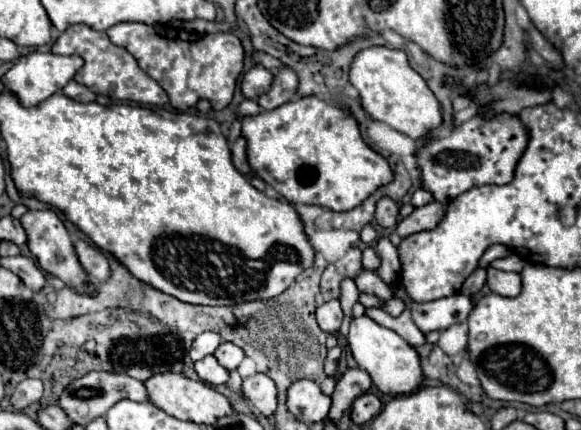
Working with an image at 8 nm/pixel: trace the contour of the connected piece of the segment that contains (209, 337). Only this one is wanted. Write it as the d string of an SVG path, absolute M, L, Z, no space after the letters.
M204 331L204 333L200 333L200 335L196 337L196 341L192 343L190 357L192 357L194 361L198 361L198 359L214 353L220 343L222 343L222 337L220 337L218 333L214 333L214 331Z

